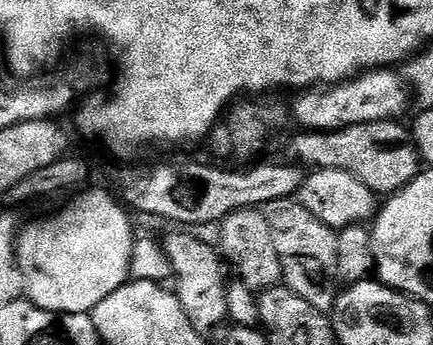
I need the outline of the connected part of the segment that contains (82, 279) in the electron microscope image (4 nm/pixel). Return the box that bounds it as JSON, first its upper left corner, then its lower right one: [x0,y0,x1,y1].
[16,188,136,314]

